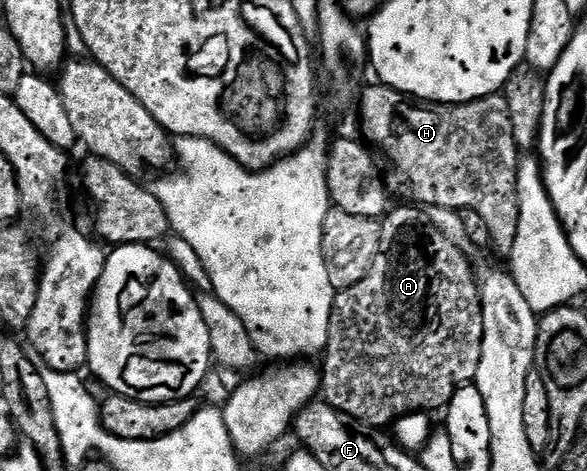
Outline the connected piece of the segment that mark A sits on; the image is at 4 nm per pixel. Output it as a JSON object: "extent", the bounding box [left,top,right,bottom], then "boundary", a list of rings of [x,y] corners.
{"extent":[320,207,484,426],"boundary":[[[395,207],[382,220],[382,241],[380,250],[376,254],[376,262],[372,270],[356,286],[341,289],[334,297],[332,314],[330,315],[330,333],[326,343],[324,359],[320,364],[322,374],[321,399],[325,403],[331,404],[348,414],[352,418],[362,420],[365,424],[375,426],[390,426],[395,420],[406,416],[409,412],[424,412],[434,414],[434,411],[445,409],[447,404],[452,402],[456,390],[462,385],[473,382],[476,378],[476,370],[480,366],[480,354],[482,353],[482,339],[484,338],[484,318],[482,317],[482,293],[480,291],[480,280],[470,269],[470,264],[466,261],[466,256],[457,248],[455,241],[451,237],[445,236],[438,225],[434,223],[429,215],[425,216],[418,208],[398,208]]]}

